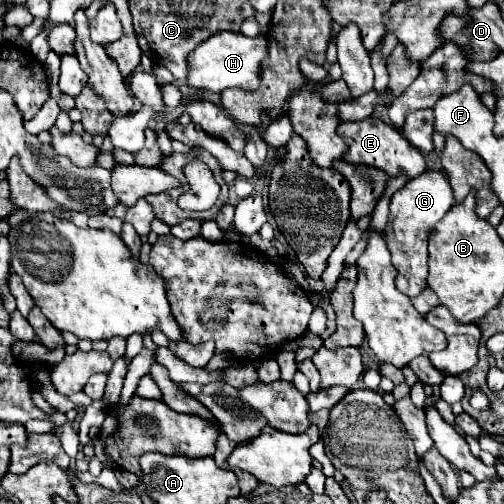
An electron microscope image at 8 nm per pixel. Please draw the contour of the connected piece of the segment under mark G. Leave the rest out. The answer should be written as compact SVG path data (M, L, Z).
M423 172L407 182L405 188L391 196L391 214L385 226L385 242L391 252L393 266L397 268L397 290L413 298L427 288L427 242L429 230L453 206L453 190L441 172Z

